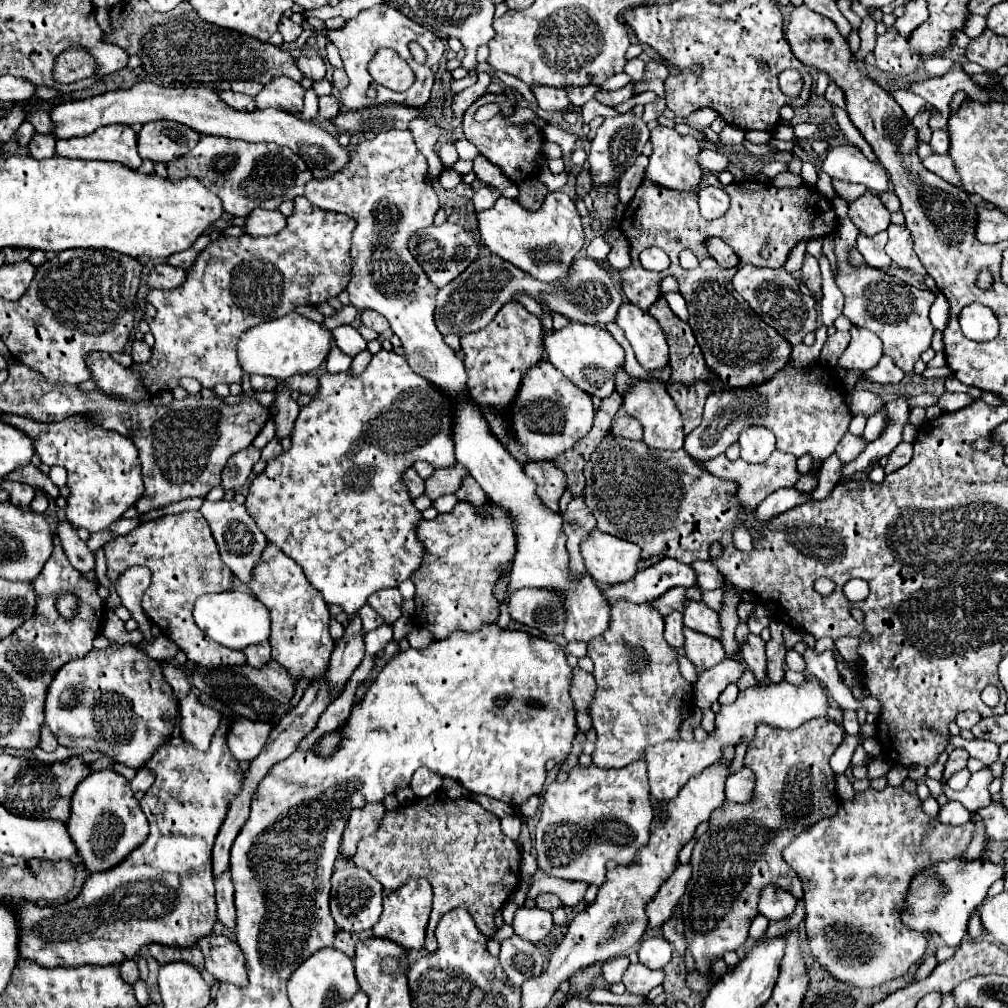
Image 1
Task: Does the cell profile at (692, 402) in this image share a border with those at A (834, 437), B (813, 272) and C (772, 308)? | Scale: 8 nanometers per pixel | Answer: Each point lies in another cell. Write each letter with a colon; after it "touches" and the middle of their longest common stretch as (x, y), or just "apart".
A: touches (702, 413)
B: apart
C: apart

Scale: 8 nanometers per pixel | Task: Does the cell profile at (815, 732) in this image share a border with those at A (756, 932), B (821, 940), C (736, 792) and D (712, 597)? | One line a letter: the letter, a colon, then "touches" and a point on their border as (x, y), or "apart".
A: touches (750, 925)
B: touches (794, 839)
C: touches (751, 792)
D: apart

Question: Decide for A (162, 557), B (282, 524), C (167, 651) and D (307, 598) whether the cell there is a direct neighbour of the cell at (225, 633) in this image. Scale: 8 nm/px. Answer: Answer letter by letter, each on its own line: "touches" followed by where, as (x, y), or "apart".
A: touches (204, 631)
B: apart
C: apart
D: touches (267, 611)

